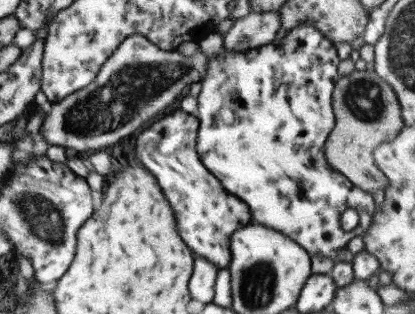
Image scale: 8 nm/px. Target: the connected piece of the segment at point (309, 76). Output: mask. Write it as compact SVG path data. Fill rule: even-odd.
M303 21L303 23L299 23L299 25L287 31L286 36L280 40L279 45L268 43L256 47L257 49L250 49L240 54L224 52L222 37L215 32L210 33L203 40L200 40L197 45L199 51L209 57L209 65L206 71L204 71L204 77L200 79L200 91L196 97L197 108L195 116L198 121L198 130L195 149L196 155L198 155L198 161L216 177L221 183L221 186L230 195L234 195L234 197L237 197L248 206L252 222L262 224L264 227L276 230L283 236L289 237L290 240L294 240L294 242L300 245L308 255L320 254L336 261L337 251L342 248L346 249L349 239L362 234L362 232L368 228L375 206L370 193L362 191L362 189L352 185L352 183L341 173L338 173L324 157L322 145L324 145L326 138L330 137L335 121L331 106L332 89L334 89L334 85L339 78L336 72L339 60L334 44L328 41L328 38L320 33L316 27L313 27L313 23ZM346 209L354 209L358 215L357 225L350 231L343 231L340 227L340 215L343 211L346 211Z

